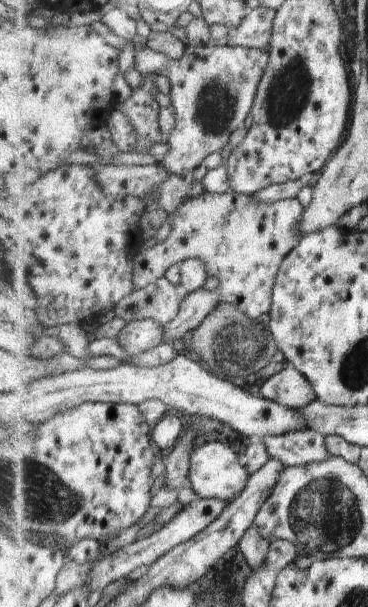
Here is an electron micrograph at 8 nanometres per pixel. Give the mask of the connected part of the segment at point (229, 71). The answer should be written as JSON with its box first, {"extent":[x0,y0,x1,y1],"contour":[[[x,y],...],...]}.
{"extent":[160,46,270,175],"contour":[[[189,46],[183,59],[174,60],[167,76],[176,110],[177,127],[169,139],[169,152],[160,162],[173,175],[192,175],[212,153],[221,153],[233,133],[251,120],[259,89],[270,65],[270,53],[245,47]]]}

